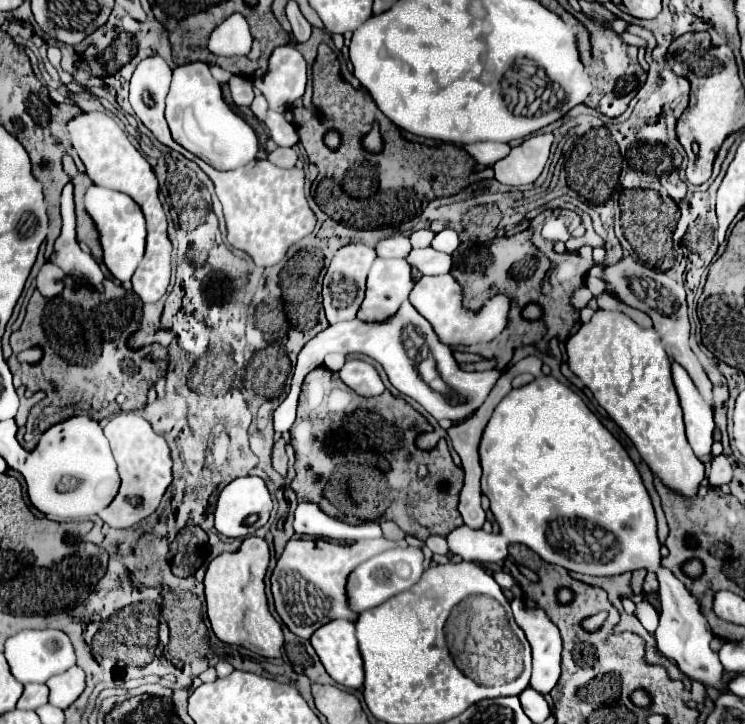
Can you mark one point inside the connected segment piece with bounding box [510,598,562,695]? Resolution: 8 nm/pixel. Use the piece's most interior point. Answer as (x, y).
(544, 638)

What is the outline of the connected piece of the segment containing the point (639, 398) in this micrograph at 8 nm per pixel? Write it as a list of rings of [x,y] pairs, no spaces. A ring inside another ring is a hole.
[[[596,311],[588,323],[582,323],[580,329],[566,341],[566,363],[570,371],[592,391],[598,405],[610,415],[610,419],[628,435],[642,459],[650,469],[660,475],[660,479],[678,493],[690,497],[696,493],[700,481],[706,477],[706,465],[694,455],[686,441],[682,409],[678,393],[670,375],[670,357],[666,355],[660,337],[654,329],[642,329],[624,313]]]

